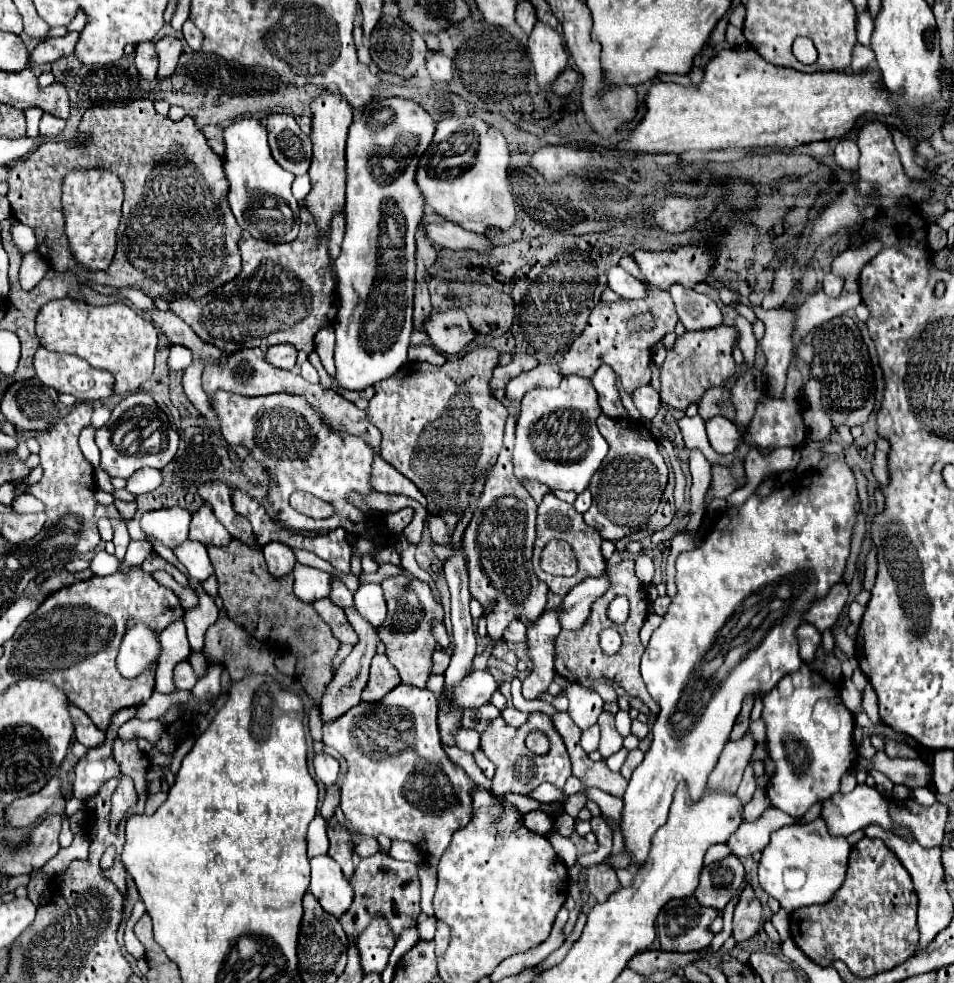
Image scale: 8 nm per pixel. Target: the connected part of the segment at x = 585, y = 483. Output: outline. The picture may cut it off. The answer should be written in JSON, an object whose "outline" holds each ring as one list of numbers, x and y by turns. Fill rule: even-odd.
{"outline":[[567,375,563,377,561,385,555,389,533,389,525,393,521,401,521,411,517,417,517,429,515,429,515,451,513,451,513,465,515,465,515,477,519,483,523,481,539,481,551,487,551,491,575,491,583,493,589,487,589,481,593,473,599,469,601,461,605,459,609,445,603,439,603,435,597,431,597,417,601,409,597,403,597,393,589,379]]}

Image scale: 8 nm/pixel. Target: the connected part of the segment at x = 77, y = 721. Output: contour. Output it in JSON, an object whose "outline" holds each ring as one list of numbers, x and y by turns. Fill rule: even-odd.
{"outline":[[71,705,71,719,75,725,75,739,79,743,83,743,87,749,103,745,105,733,95,727,95,723,87,717,87,713,83,713,79,707]]}

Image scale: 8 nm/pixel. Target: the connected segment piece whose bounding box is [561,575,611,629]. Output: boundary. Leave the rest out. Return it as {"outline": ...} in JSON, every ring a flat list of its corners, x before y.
{"outline":[[601,575,597,579,587,579,575,585,563,599,561,607,561,627,563,629,579,629,579,625,585,623,589,617,589,609,593,601,611,587,611,581,607,575]]}

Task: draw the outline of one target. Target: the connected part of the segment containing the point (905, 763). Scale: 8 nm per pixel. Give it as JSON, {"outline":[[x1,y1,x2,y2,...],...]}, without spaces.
{"outline":[[879,751,871,761,865,761,865,759,857,761,859,769,867,769,869,765,873,765,881,773,885,773,895,785,905,785,909,789,927,787,931,781,931,767,927,763,923,763,921,759,915,759,915,761,889,759,883,751]]}

